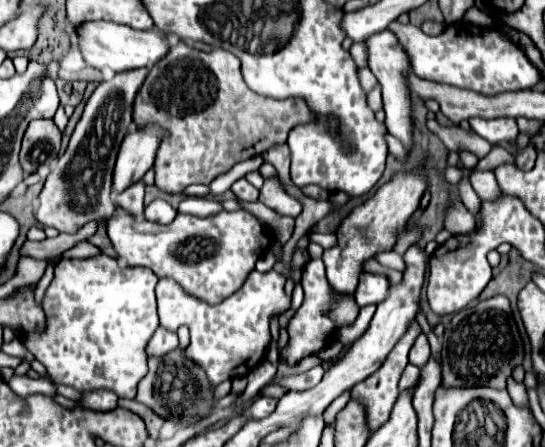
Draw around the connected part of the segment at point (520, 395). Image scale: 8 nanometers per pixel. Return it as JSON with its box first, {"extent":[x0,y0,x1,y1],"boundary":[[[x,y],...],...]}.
{"extent":[507,378,529,408],"boundary":[[[509,378],[507,390],[509,390],[511,400],[513,400],[517,406],[527,406],[527,408],[529,408],[529,396],[527,396],[525,384],[519,384],[519,382],[515,382],[513,378]]]}

